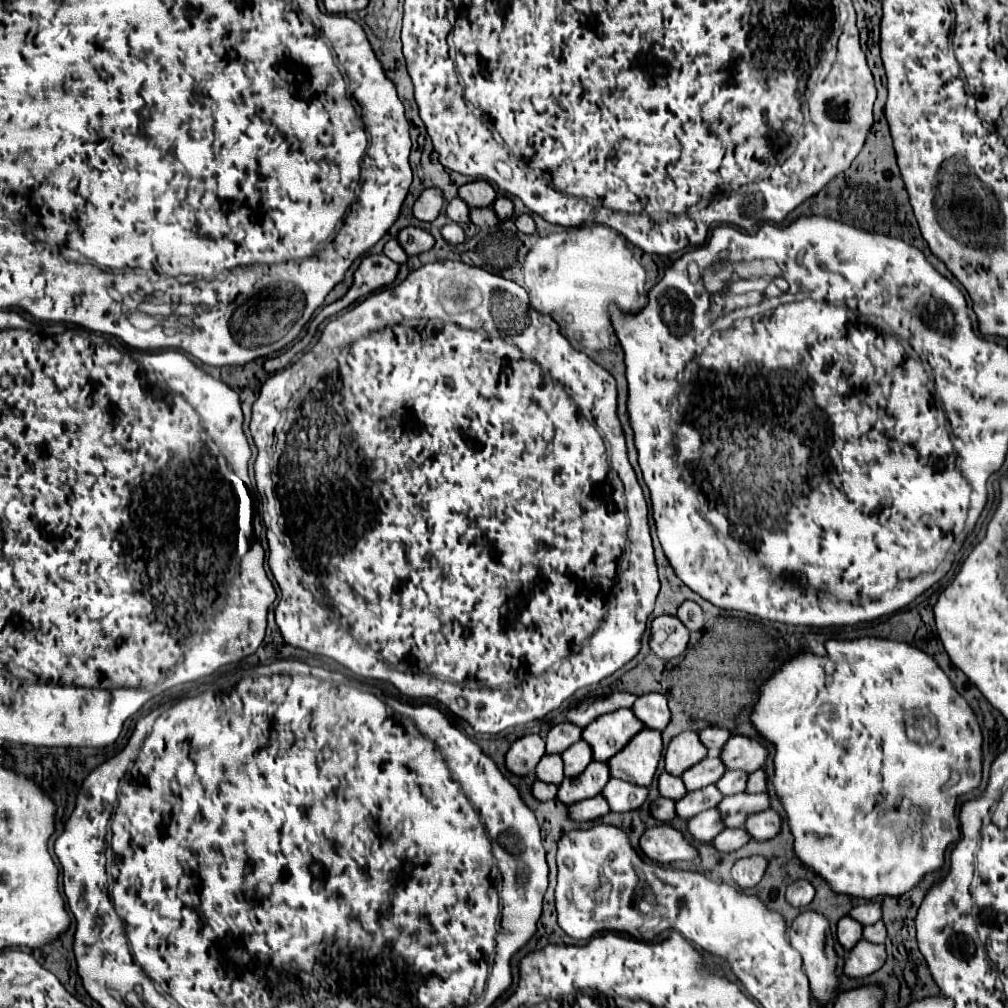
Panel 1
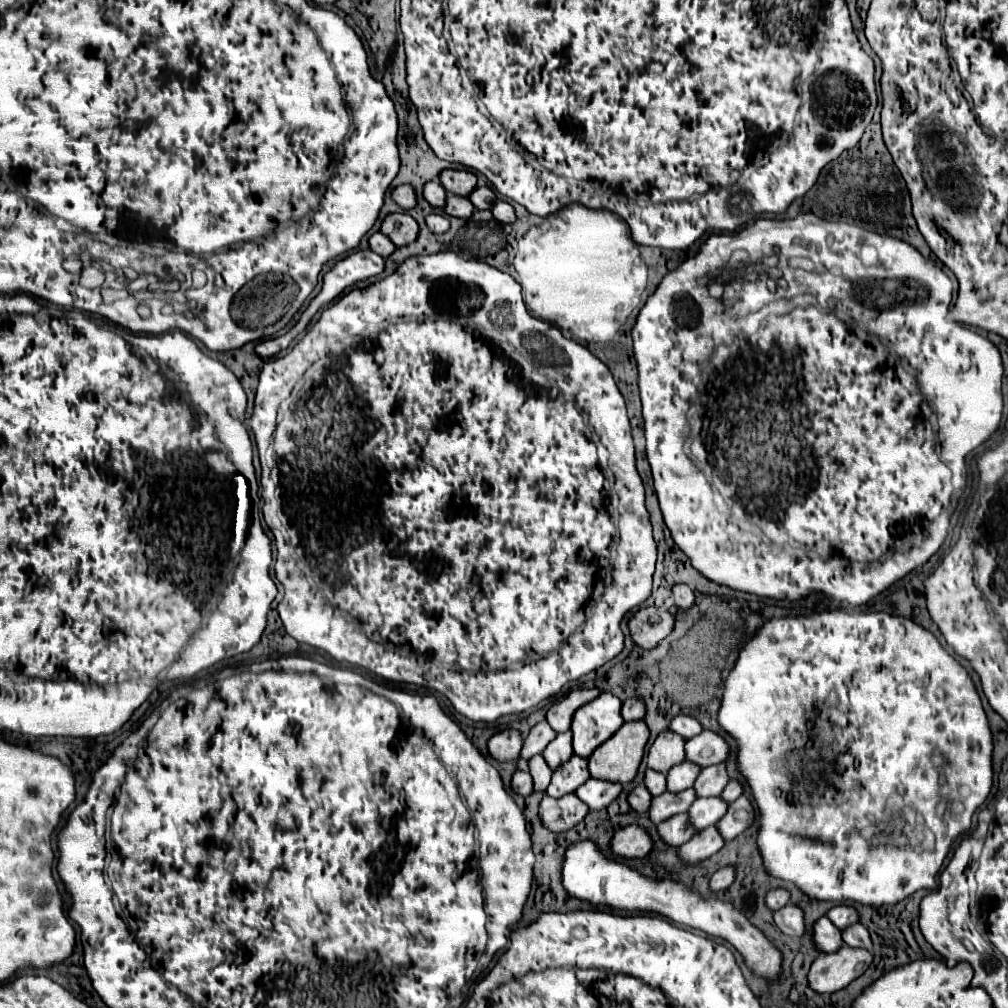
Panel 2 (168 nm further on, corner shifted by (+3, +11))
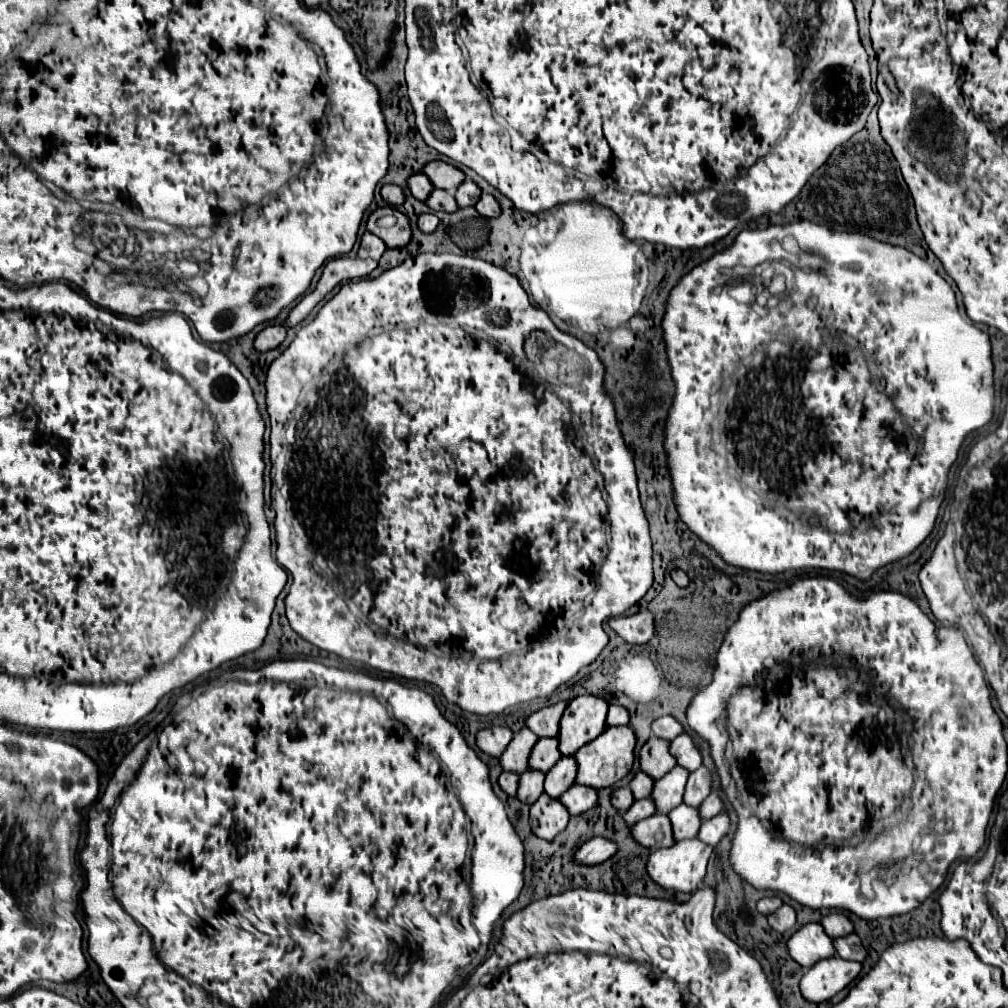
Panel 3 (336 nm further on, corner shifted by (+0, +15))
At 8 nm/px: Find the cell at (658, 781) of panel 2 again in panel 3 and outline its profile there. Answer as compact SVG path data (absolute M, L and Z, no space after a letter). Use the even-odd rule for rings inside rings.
M637 772L637 774L633 776L633 780L631 780L629 786L631 786L633 798L635 798L635 800L641 800L641 798L649 798L649 794L651 794L651 790L653 790L653 780L651 780L647 774Z

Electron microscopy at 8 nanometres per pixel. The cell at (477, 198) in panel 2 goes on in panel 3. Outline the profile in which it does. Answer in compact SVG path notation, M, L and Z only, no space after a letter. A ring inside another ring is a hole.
M465 180L457 190L455 190L455 200L457 200L457 206L459 208L465 208L465 206L473 206L481 196L481 190L475 182L471 180Z

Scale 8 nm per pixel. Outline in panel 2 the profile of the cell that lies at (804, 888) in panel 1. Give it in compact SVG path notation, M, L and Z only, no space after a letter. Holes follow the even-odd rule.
M774 888L766 894L766 904L772 910L780 910L790 902L790 892L786 888Z

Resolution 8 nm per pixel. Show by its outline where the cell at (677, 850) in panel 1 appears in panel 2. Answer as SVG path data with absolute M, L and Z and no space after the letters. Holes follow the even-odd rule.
M642 826L620 828L612 838L612 852L624 858L644 858L652 852L654 842Z

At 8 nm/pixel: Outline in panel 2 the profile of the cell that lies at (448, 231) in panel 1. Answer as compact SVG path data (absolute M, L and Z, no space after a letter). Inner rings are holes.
M430 214L430 216L426 218L426 224L428 224L428 228L430 228L434 234L444 234L444 232L450 228L448 216L440 216L440 214Z

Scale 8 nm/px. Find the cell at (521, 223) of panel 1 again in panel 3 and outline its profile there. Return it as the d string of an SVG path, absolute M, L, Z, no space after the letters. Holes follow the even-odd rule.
M483 194L479 198L479 202L475 204L475 210L485 216L485 218L497 218L501 214L501 208L499 208L499 202L491 196L491 194Z

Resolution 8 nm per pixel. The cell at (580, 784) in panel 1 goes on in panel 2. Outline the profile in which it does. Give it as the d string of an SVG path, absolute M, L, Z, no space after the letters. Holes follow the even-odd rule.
M572 756L566 764L554 770L552 782L550 782L550 796L560 798L564 794L576 792L580 784L584 784L590 778L588 770L588 758L582 756Z

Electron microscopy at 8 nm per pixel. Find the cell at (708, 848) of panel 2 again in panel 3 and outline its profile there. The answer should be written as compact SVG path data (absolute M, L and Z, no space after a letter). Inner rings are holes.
M697 838L675 842L669 848L651 852L647 860L647 874L661 888L695 892L701 888L699 884L705 878L705 868L711 852L713 848L699 842Z

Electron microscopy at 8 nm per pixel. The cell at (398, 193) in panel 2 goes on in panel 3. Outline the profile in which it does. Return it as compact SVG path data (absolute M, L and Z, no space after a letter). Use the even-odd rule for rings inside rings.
M385 184L385 186L381 188L381 196L383 196L383 200L385 200L389 206L399 206L399 204L403 204L403 200L405 200L403 188L397 186L397 184Z

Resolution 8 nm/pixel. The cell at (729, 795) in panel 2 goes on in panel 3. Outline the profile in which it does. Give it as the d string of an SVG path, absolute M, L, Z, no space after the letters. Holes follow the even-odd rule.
M713 792L713 794L709 794L709 796L701 802L701 806L699 806L699 816L701 816L703 820L705 820L705 818L713 818L713 816L717 816L717 814L721 812L721 808L723 808L723 802L721 802L719 794Z

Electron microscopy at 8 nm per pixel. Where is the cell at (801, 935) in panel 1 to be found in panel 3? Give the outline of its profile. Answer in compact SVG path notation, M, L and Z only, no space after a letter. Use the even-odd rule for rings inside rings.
M783 904L777 912L769 916L769 926L777 932L787 932L795 926L795 910L787 904Z

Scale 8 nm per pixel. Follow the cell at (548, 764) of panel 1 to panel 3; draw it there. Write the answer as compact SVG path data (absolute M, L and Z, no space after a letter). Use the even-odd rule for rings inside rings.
M527 770L519 776L519 788L517 788L517 798L525 800L525 804L533 804L541 794L543 794L543 780L545 774Z

